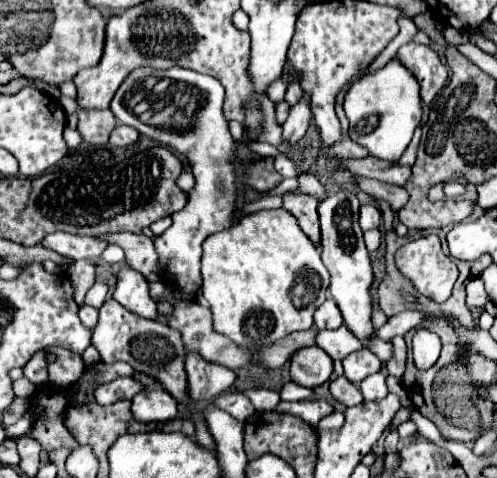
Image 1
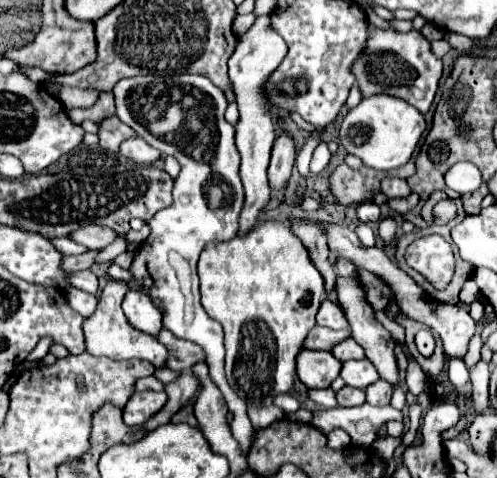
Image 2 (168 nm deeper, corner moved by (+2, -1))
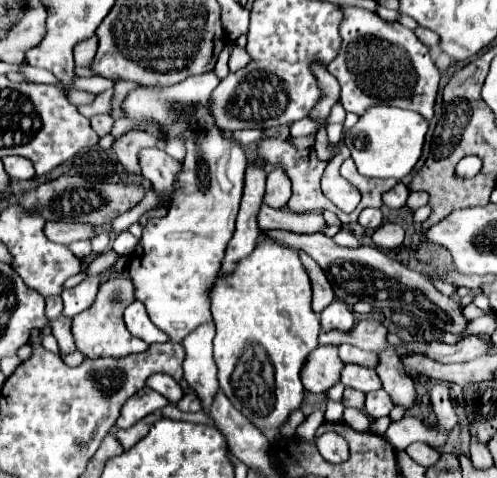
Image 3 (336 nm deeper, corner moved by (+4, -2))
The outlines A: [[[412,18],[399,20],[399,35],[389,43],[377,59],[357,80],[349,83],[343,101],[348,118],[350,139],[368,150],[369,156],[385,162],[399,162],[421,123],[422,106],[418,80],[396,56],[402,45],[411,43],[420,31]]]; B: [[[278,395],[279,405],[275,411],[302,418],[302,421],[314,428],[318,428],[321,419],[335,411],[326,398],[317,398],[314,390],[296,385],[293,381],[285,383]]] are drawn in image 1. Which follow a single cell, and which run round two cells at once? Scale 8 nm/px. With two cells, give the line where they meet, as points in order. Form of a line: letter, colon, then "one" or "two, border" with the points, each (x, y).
A: two, border (395, 56), (391, 56), (379, 68), (368, 70)
B: two, border (315, 397), (297, 400), (279, 402)

